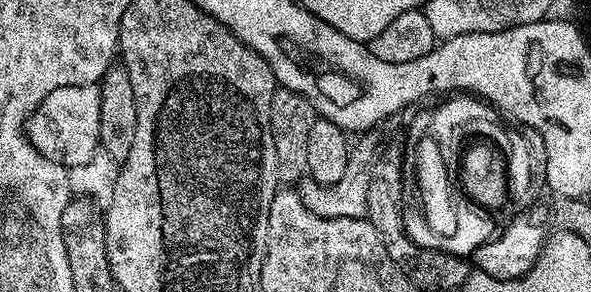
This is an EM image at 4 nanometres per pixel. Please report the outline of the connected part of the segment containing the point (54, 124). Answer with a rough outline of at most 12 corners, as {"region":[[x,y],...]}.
{"region":[[94,83],[53,89],[29,117],[29,141],[68,169],[100,150]]}

